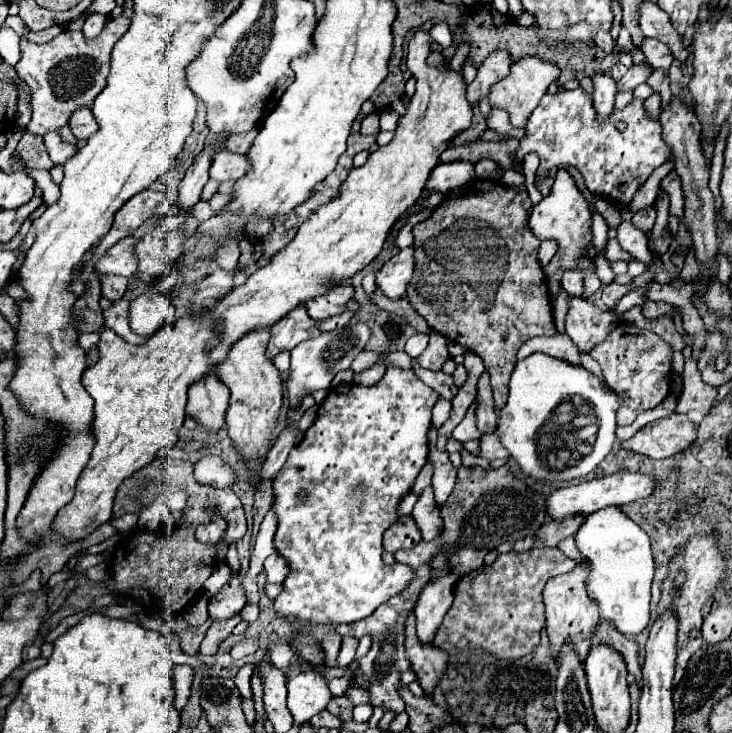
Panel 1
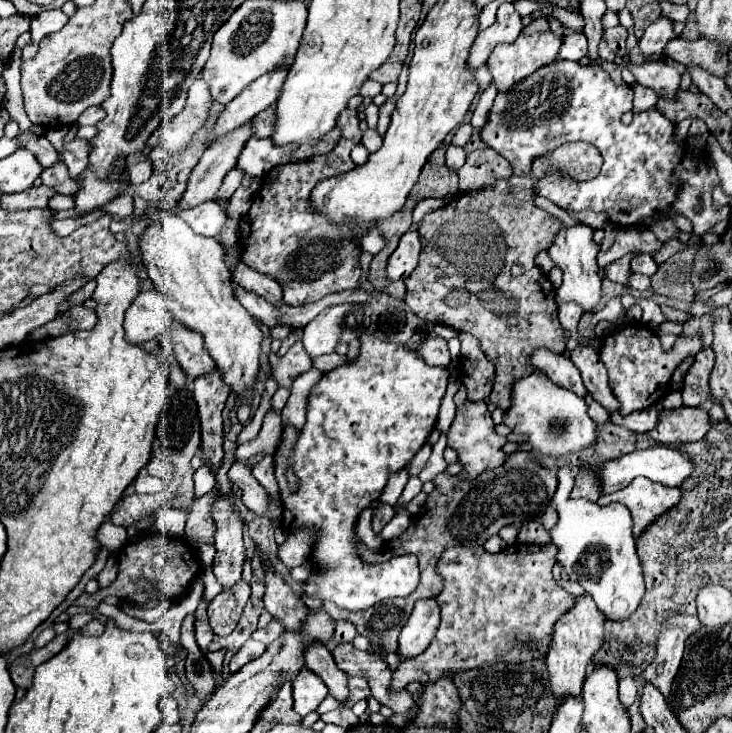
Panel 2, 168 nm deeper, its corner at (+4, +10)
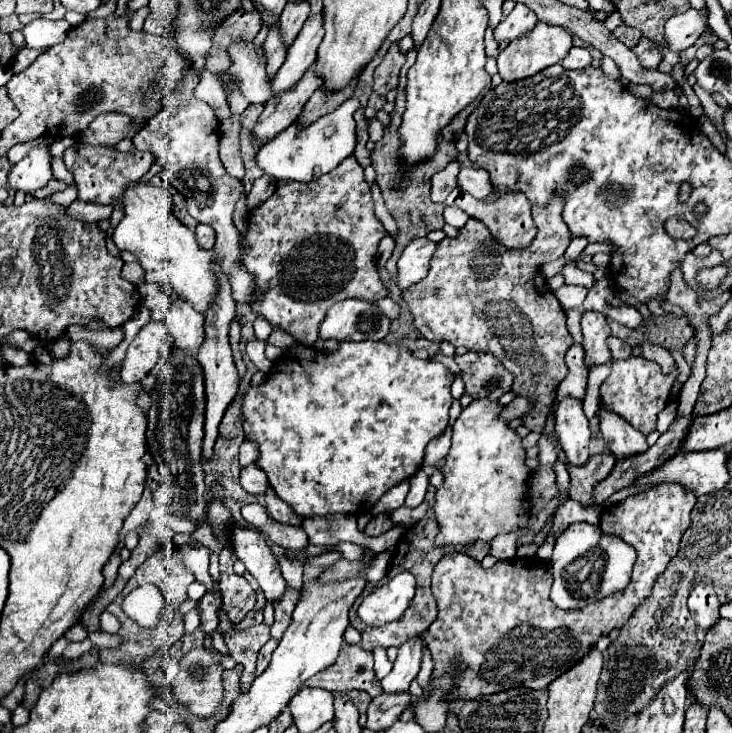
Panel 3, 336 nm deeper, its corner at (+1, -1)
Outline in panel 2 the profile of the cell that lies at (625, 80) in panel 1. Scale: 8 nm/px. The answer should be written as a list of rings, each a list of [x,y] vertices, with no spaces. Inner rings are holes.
[[[660,16],[656,22],[652,22],[644,36],[640,38],[638,42],[638,48],[644,56],[650,56],[650,54],[660,54],[662,48],[666,46],[668,40],[676,38],[674,36],[674,30],[672,30],[672,20],[668,20],[666,16]]]

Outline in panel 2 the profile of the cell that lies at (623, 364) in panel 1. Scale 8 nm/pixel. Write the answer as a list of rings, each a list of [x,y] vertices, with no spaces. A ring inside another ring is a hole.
[[[630,320],[626,324],[622,324],[616,332],[608,334],[600,348],[600,360],[604,362],[604,366],[608,370],[608,382],[610,382],[614,396],[620,402],[622,416],[628,416],[636,410],[644,410],[644,408],[656,404],[668,392],[668,384],[670,384],[670,376],[672,376],[674,368],[686,356],[690,356],[690,354],[694,356],[700,350],[700,346],[702,346],[702,342],[698,336],[696,338],[678,336],[676,348],[672,352],[664,352],[660,346],[658,334],[654,334],[654,330],[650,326],[646,326],[644,322],[636,322],[636,320]]]

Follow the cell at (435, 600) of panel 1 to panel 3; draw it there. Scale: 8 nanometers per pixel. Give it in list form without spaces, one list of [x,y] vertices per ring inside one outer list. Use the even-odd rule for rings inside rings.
[[[421,637],[409,639],[405,645],[399,647],[393,671],[385,679],[381,679],[383,693],[405,693],[409,689],[409,683],[417,677],[421,667],[421,655],[423,655],[421,647],[423,647]]]

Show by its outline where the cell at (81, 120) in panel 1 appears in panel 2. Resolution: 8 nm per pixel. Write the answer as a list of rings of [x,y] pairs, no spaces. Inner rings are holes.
[[[90,106],[90,108],[86,108],[86,110],[80,114],[78,126],[84,126],[84,124],[96,124],[98,120],[102,120],[102,116],[104,116],[104,110],[102,110],[100,106]]]

